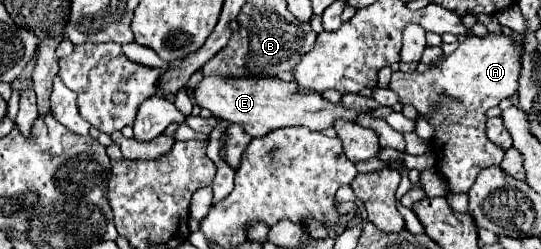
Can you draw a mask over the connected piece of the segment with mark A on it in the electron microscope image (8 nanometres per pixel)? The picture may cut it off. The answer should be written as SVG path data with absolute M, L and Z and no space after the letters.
M505 36L467 38L451 52L439 66L425 72L393 72L389 88L397 94L401 104L411 104L421 118L433 128L433 148L439 156L439 172L445 176L453 194L467 192L477 174L493 164L499 164L505 152L485 138L486 112L501 100L513 96L518 90L523 44L517 44Z

